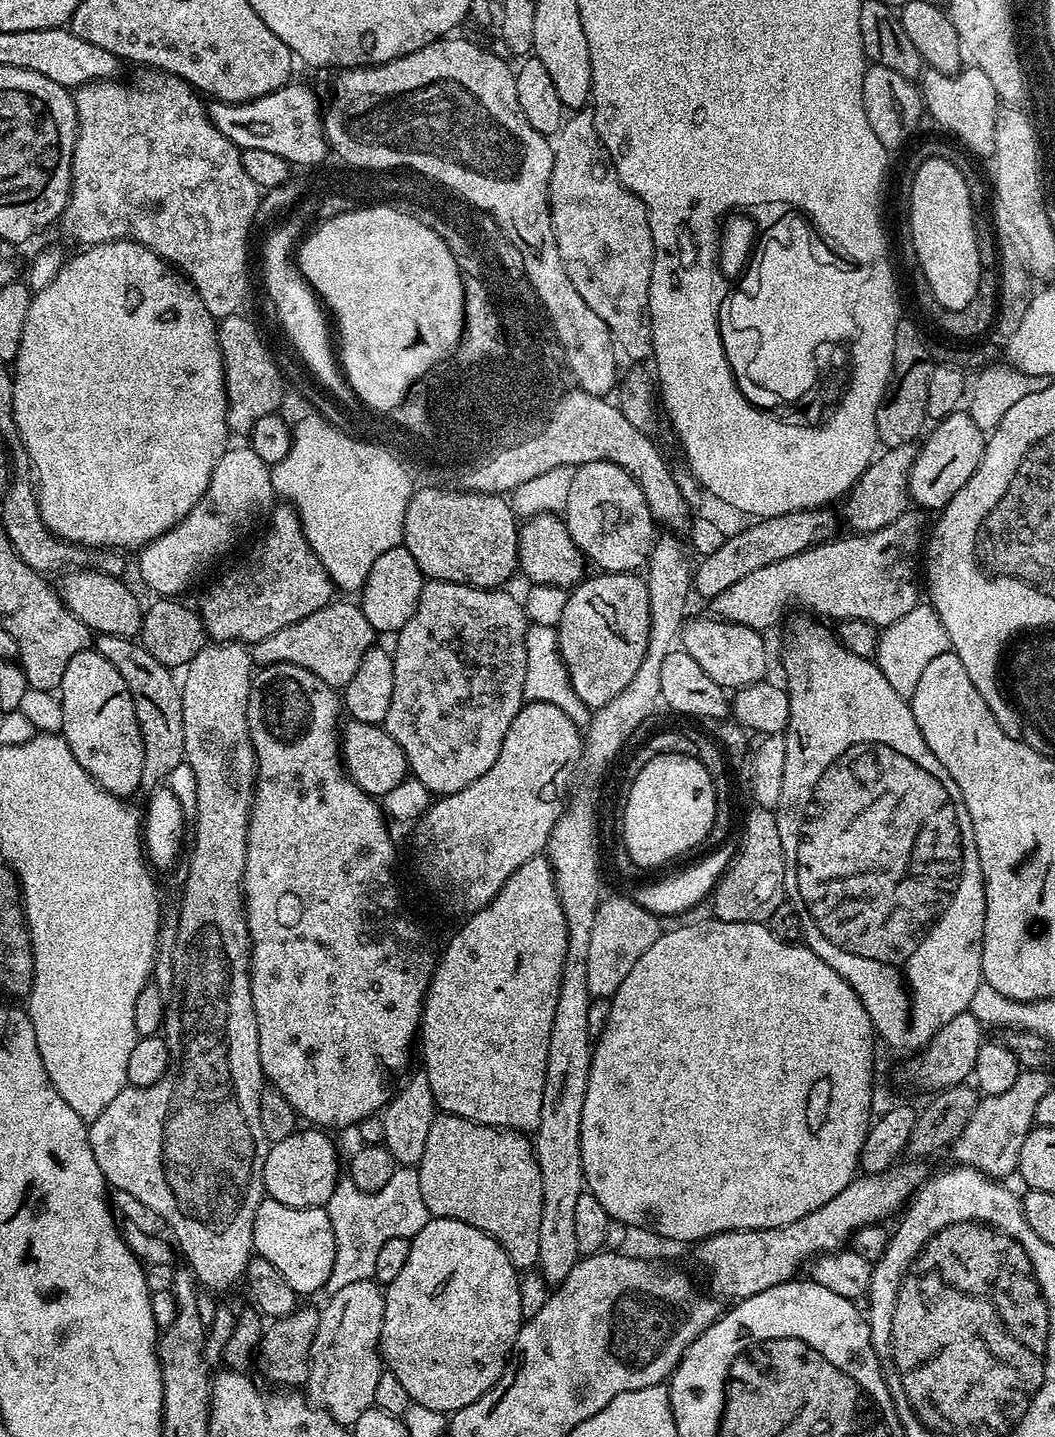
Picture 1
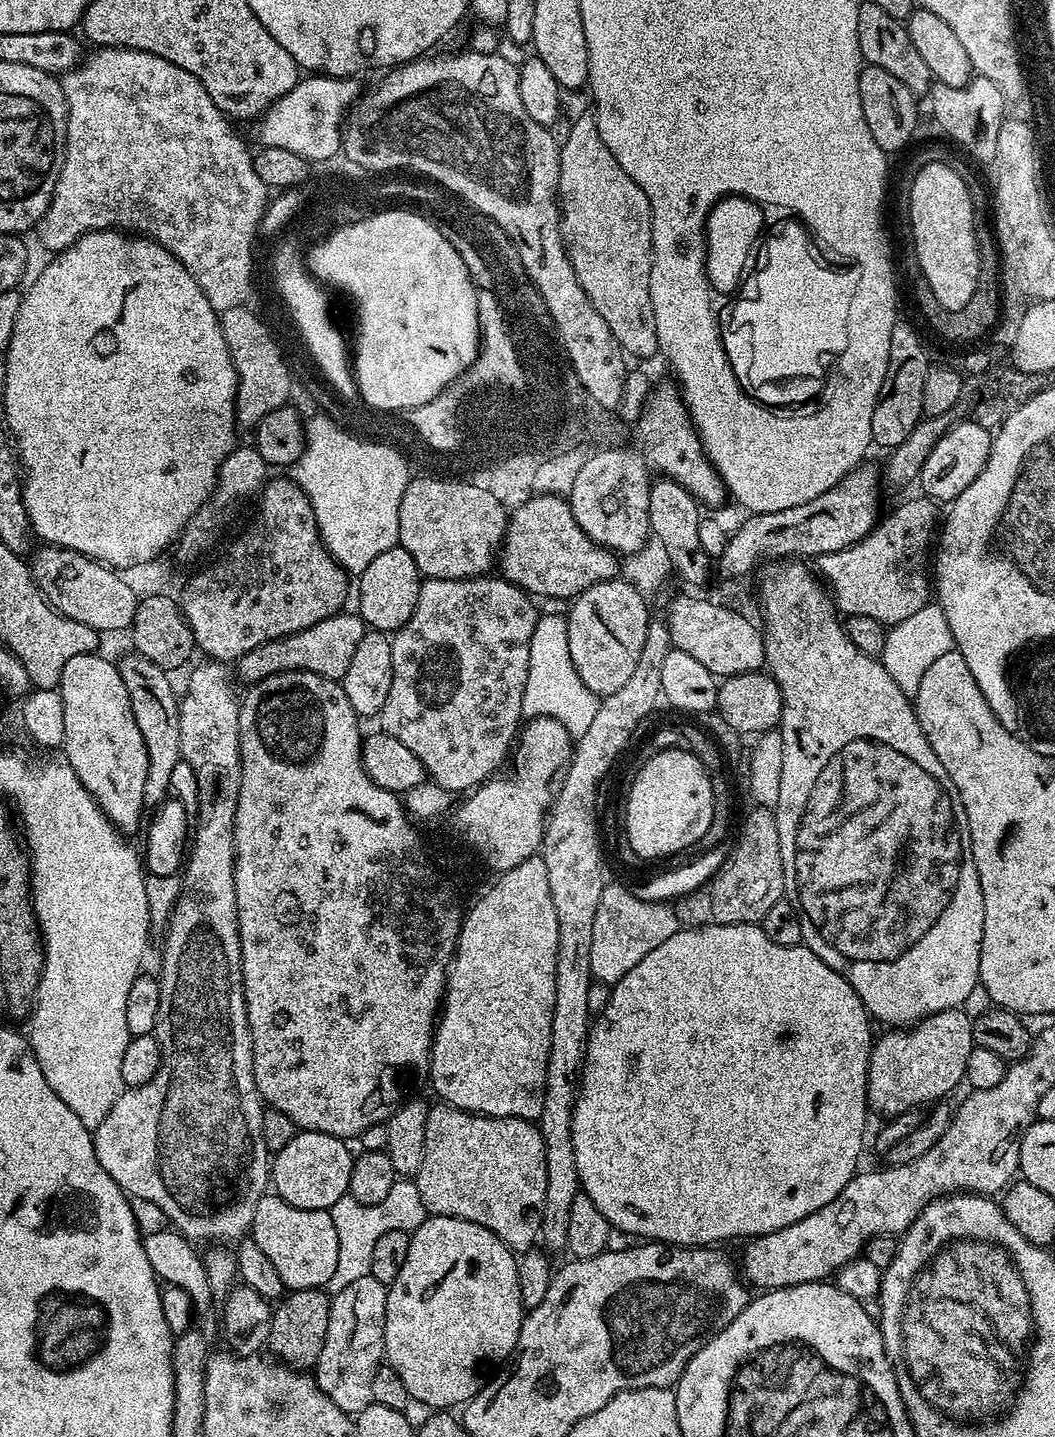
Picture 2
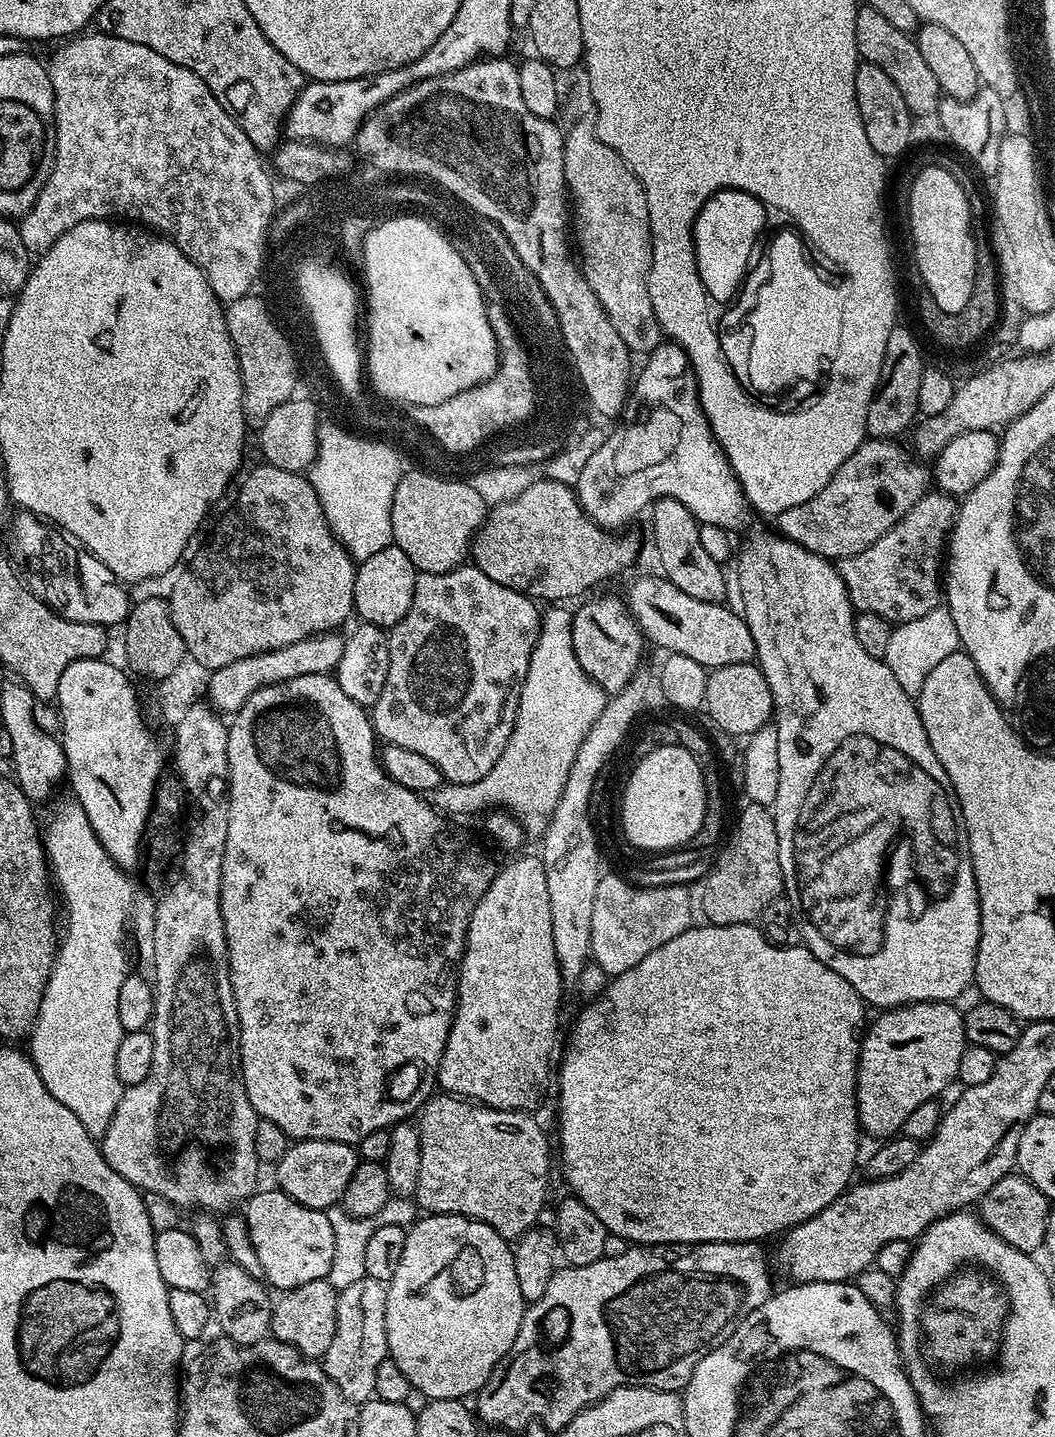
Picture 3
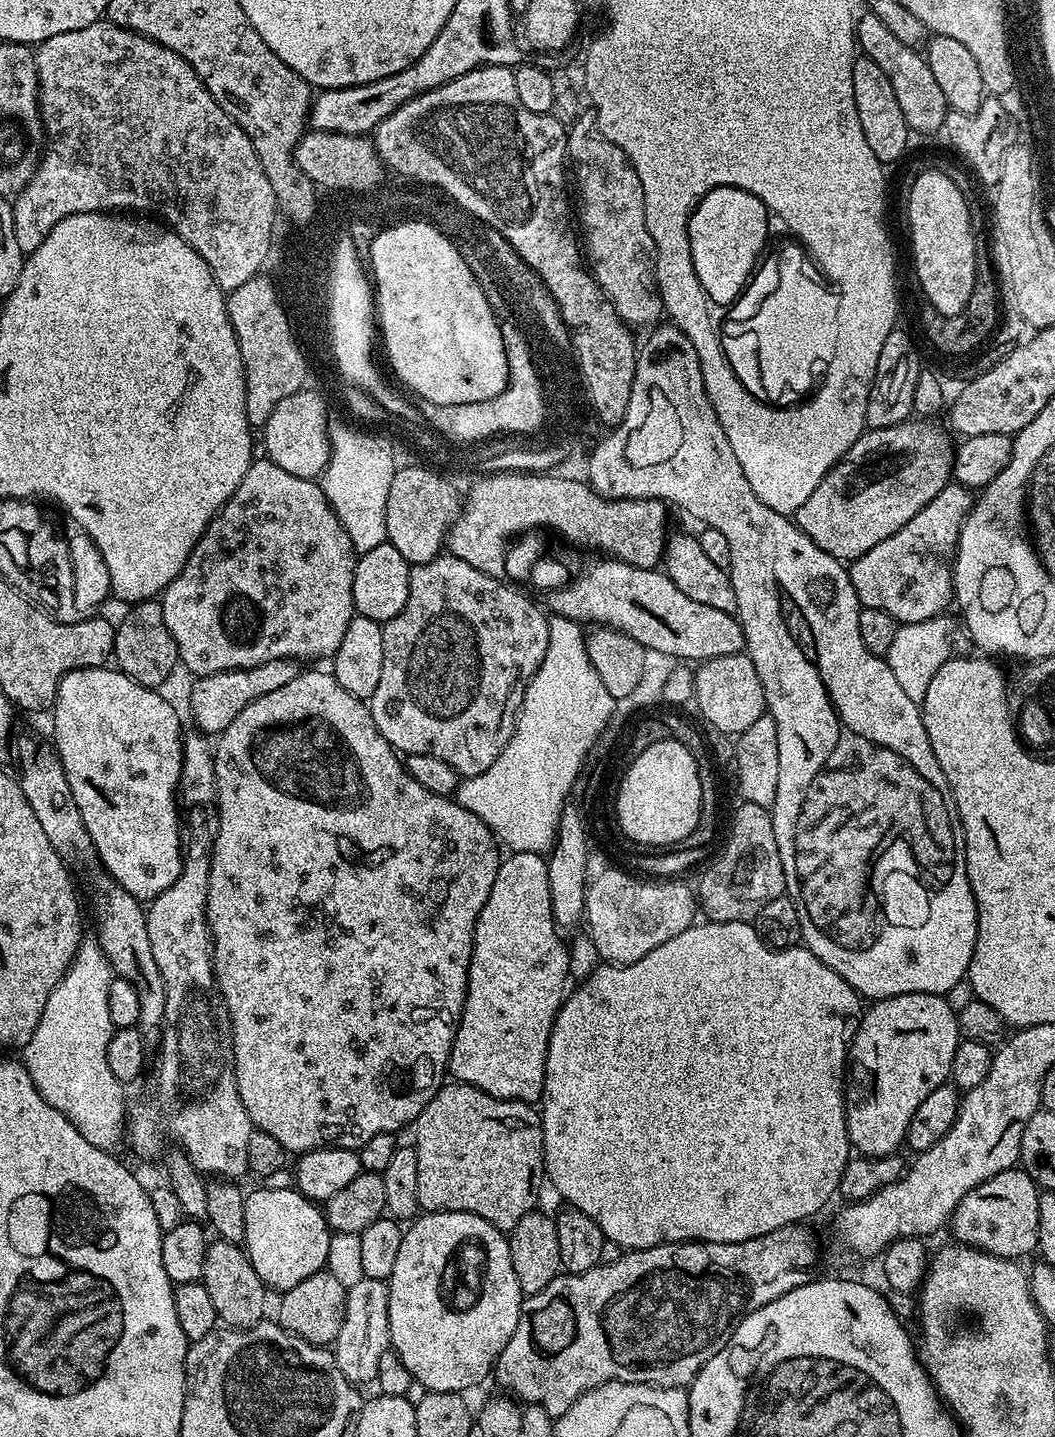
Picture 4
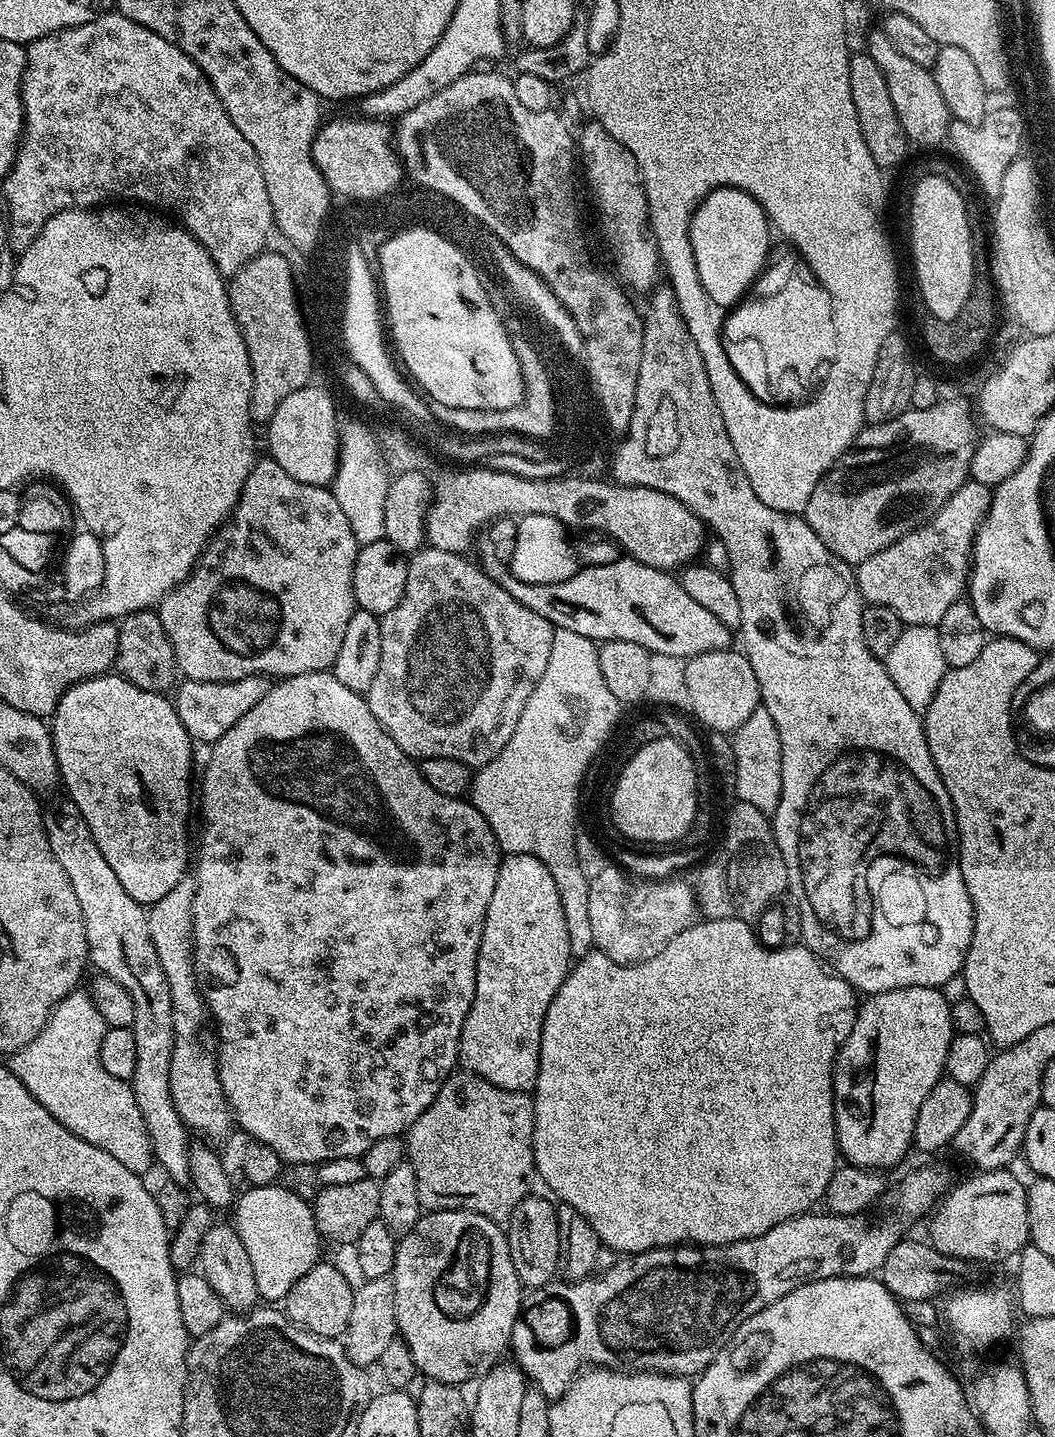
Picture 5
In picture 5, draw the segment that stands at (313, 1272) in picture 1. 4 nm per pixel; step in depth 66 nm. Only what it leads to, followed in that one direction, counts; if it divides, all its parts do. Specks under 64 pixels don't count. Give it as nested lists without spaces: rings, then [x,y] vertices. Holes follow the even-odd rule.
[[[279,1183],[260,1187],[245,1187],[245,1192],[235,1197],[236,1220],[234,1227],[254,1270],[254,1286],[258,1286],[260,1300],[283,1301],[285,1294],[321,1259],[322,1237],[316,1229],[311,1203],[303,1200],[288,1188],[279,1188]]]

